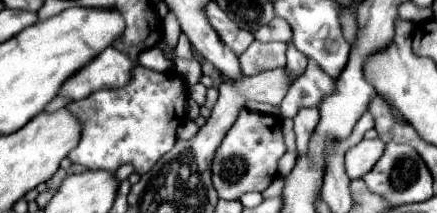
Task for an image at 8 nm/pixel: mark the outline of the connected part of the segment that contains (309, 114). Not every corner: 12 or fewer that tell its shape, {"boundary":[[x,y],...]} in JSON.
{"boundary":[[303,108],[293,118],[297,152],[309,150],[319,122],[317,108]]}

